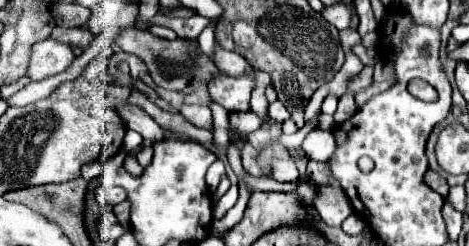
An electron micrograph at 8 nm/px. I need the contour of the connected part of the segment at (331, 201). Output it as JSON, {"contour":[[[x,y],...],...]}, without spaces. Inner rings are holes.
{"contour":[[[318,186],[318,198],[314,202],[316,212],[326,226],[340,228],[342,222],[352,214],[352,204],[348,196],[332,186]]]}

